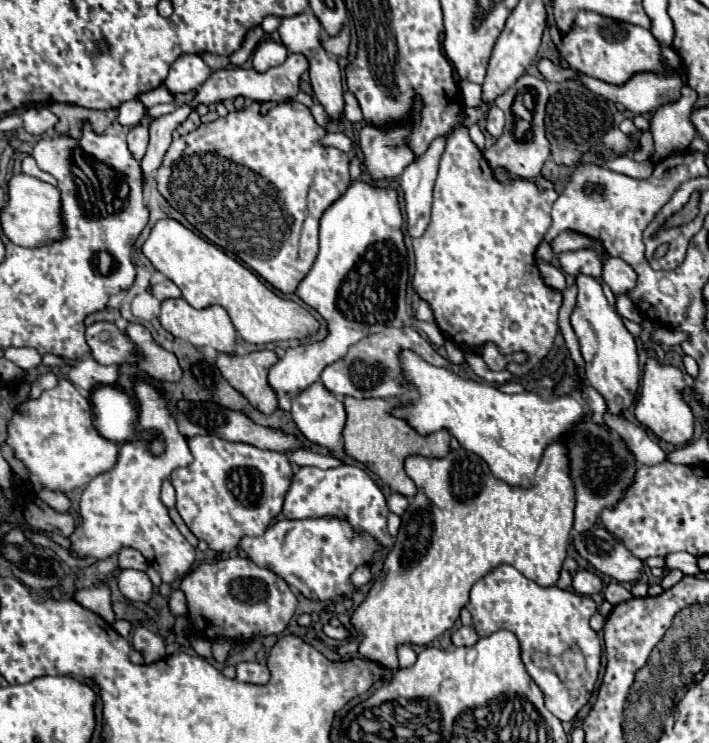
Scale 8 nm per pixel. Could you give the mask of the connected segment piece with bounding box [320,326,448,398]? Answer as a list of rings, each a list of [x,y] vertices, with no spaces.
[[[388,328],[378,334],[370,334],[362,338],[358,344],[348,348],[348,354],[332,366],[322,370],[322,384],[336,396],[352,396],[352,398],[390,398],[402,396],[404,386],[400,386],[400,350],[416,350],[420,358],[432,362],[432,366],[446,366],[448,362],[436,352],[436,348],[428,342],[428,338],[420,336],[414,328]]]

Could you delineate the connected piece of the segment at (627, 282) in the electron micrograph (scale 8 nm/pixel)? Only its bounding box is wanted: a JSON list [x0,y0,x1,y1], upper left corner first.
[602,258,636,296]

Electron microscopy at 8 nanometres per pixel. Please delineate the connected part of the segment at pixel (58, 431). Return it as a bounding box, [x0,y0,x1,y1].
[8,378,118,492]

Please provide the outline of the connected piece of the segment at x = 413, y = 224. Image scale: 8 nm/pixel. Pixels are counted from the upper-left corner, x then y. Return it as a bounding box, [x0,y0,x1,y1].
[400,136,448,236]

